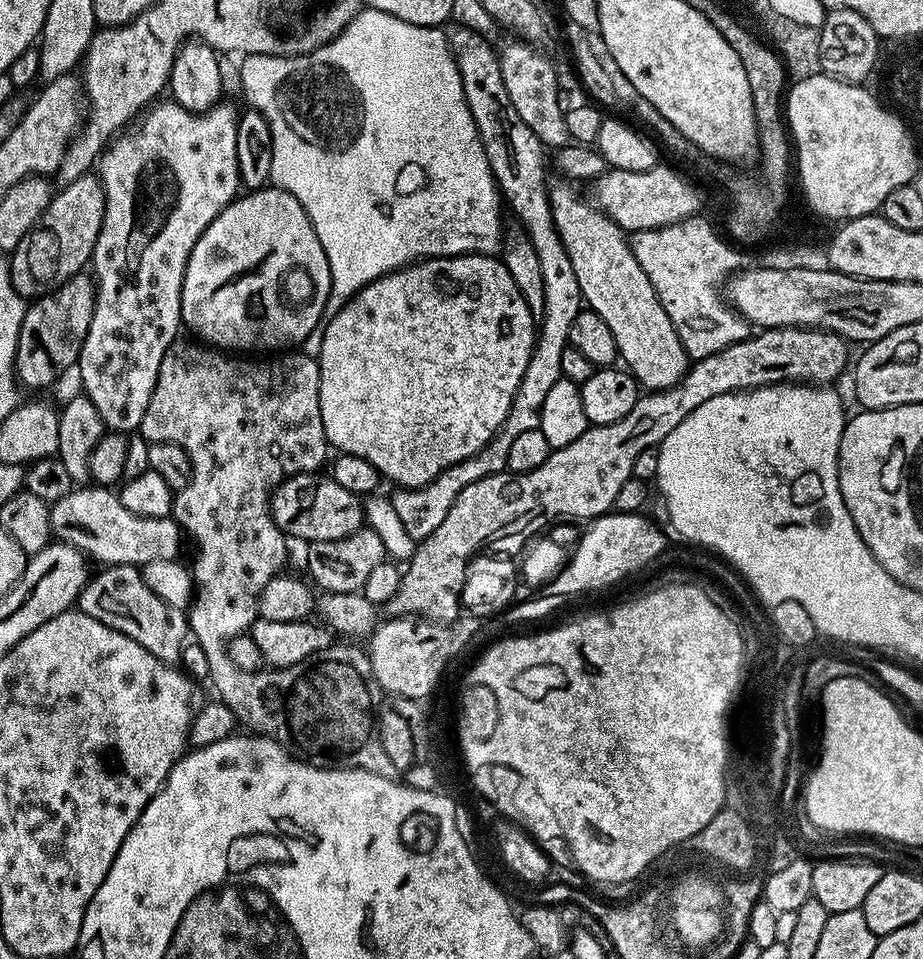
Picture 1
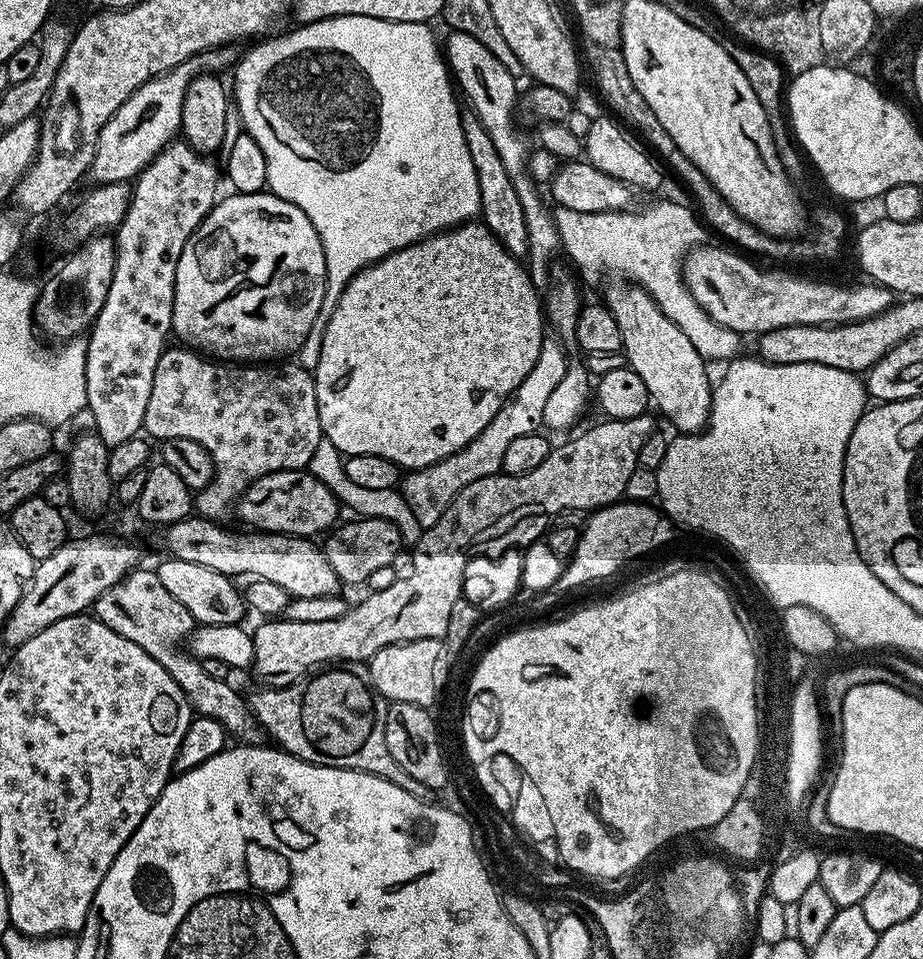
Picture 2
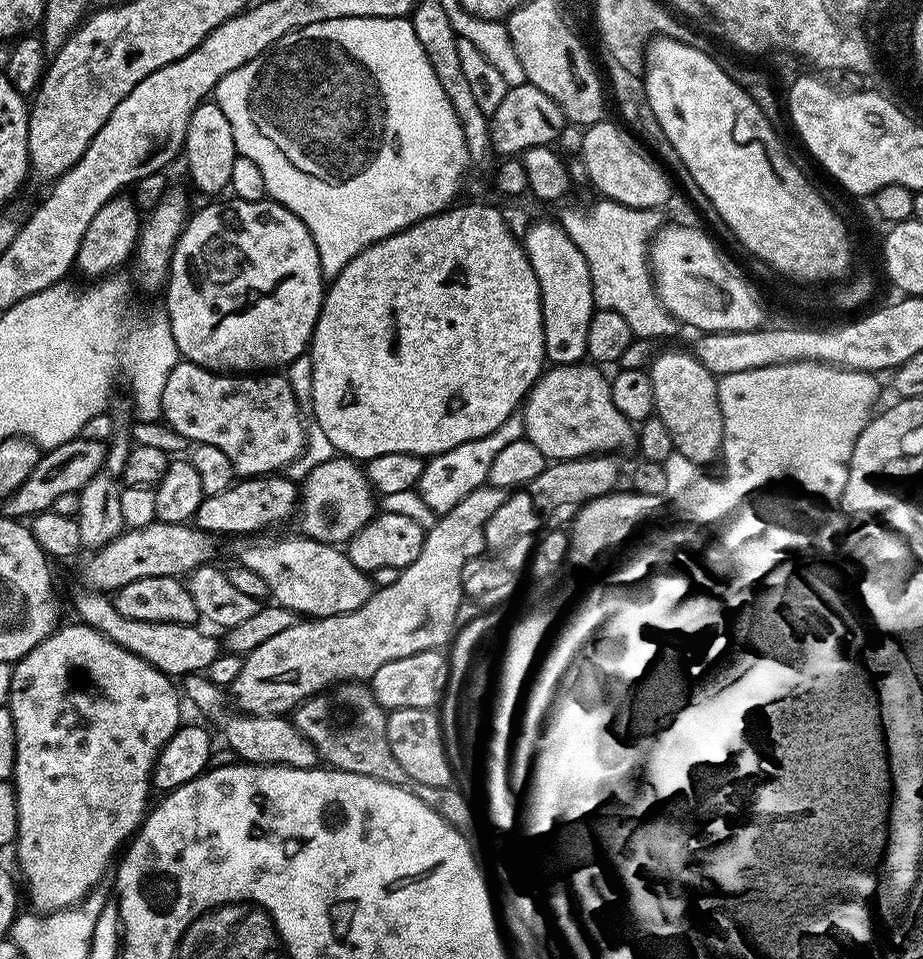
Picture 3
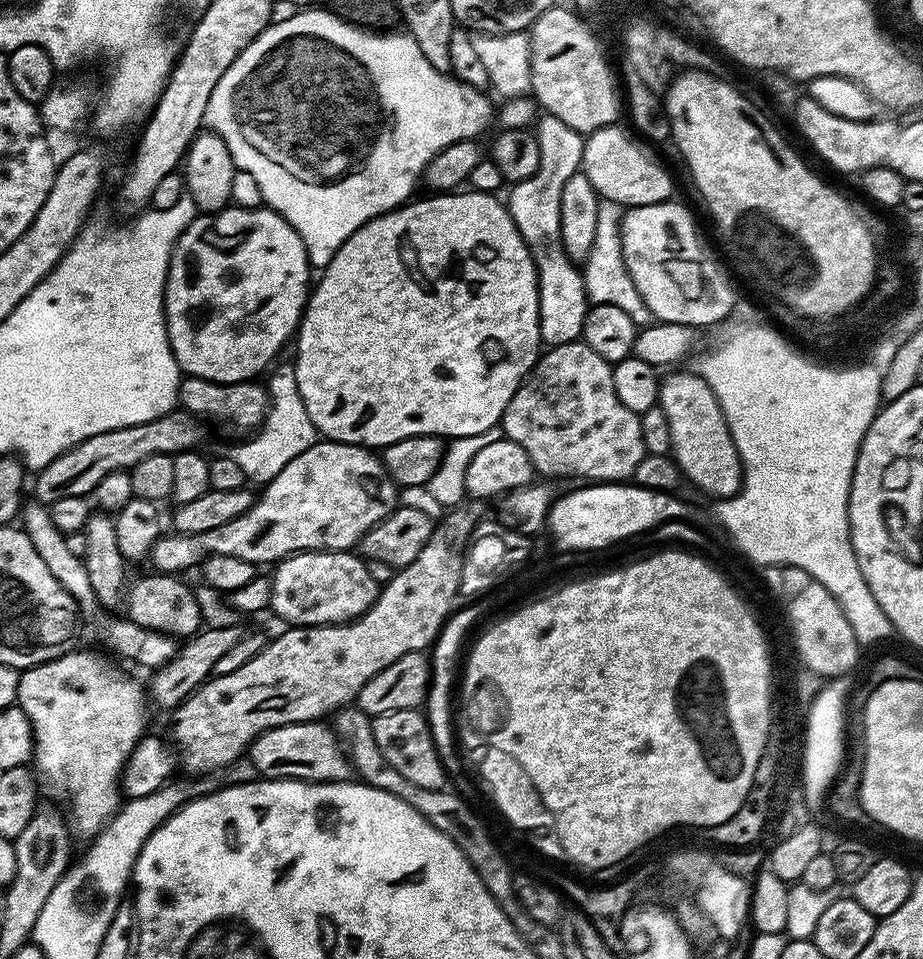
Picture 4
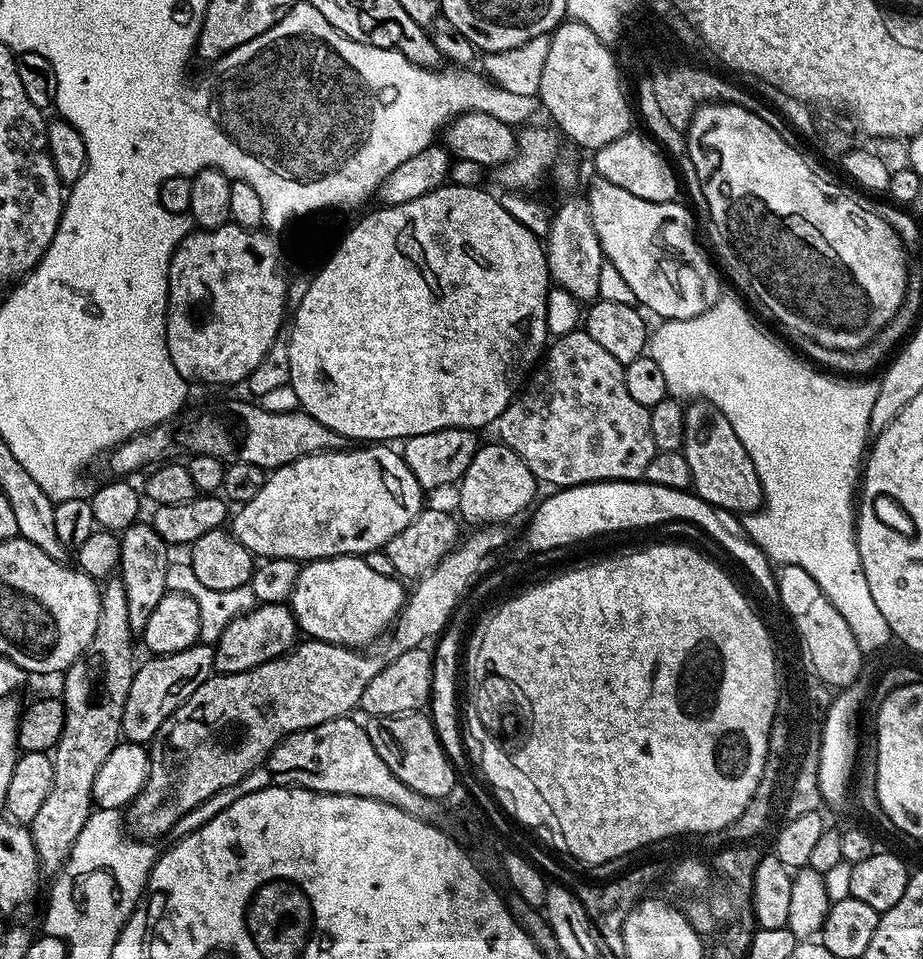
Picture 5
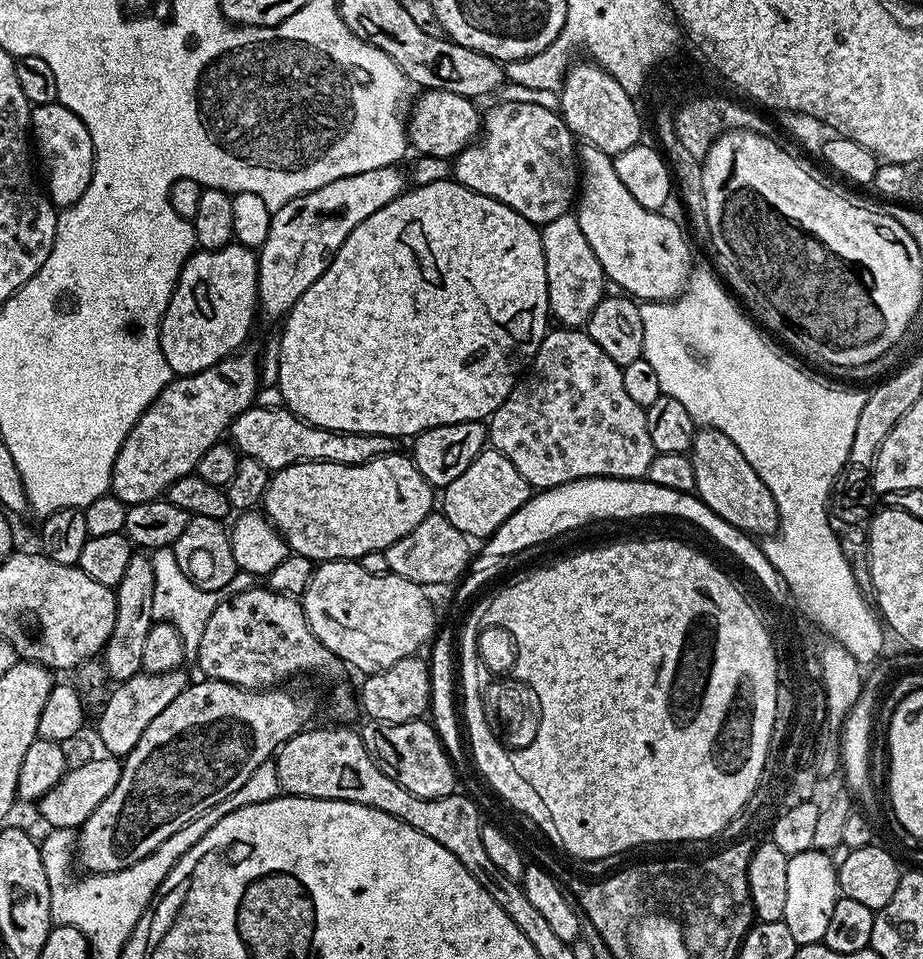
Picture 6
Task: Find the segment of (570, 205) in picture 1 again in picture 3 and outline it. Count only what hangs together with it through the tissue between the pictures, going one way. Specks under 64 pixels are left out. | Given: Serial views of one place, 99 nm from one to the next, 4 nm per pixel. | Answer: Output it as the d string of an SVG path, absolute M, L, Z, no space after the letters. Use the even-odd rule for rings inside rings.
M691 351L660 352L651 357L647 369L654 386L654 415L670 430L675 451L690 462L712 466L721 459L720 447L724 437L724 419L718 402L718 380Z

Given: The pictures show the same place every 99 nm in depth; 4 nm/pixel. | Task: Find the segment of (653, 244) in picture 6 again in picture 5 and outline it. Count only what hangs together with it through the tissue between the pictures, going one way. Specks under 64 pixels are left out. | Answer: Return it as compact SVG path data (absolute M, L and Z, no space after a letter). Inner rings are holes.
M599 178L593 181L586 193L586 199L594 234L598 234L598 242L604 251L605 261L612 264L614 270L622 274L626 286L634 290L636 304L641 309L649 313L652 311L654 315L660 316L656 318L661 321L694 318L710 310L710 306L714 306L722 295L722 289L720 289L722 276L714 267L710 256L708 261L707 254L700 249L700 244L692 233L693 213L691 211L688 213L676 200L650 202L646 198L638 198L638 194L630 194L630 190L622 190L622 186L614 186L614 182L606 182Z

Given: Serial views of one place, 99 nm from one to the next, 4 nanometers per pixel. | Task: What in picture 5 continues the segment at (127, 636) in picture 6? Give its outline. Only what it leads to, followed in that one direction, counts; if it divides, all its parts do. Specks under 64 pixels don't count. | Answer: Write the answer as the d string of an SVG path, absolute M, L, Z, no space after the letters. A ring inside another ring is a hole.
M137 522L126 531L119 533L120 562L118 579L126 590L126 614L130 616L130 630L134 634L143 633L151 612L168 591L166 570L170 563L170 546L152 529L151 523Z

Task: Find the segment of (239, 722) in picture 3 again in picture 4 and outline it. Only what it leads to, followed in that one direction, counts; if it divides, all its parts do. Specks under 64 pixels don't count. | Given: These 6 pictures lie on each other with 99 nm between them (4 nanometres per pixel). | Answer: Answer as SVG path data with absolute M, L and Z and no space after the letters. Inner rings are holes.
M327 723L288 724L261 733L250 745L250 758L261 777L270 780L311 780L314 784L351 781L354 776L352 761L348 759L340 737L324 724Z

